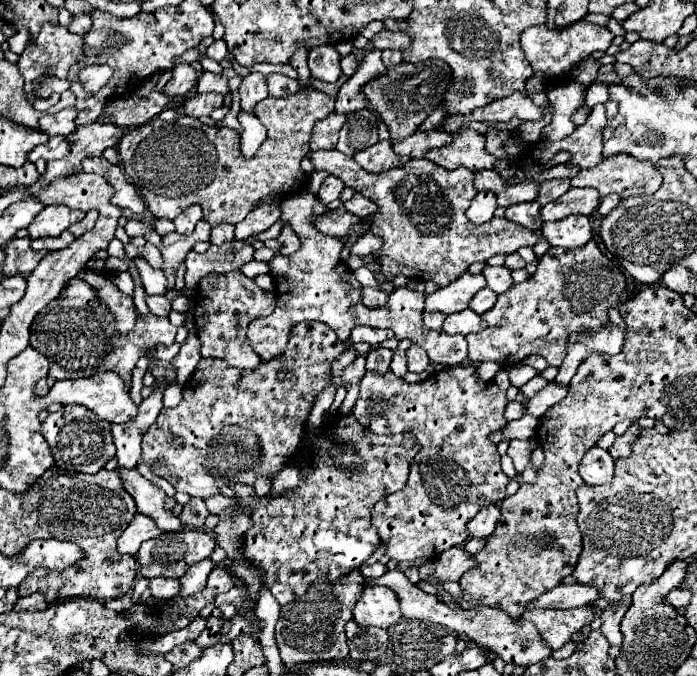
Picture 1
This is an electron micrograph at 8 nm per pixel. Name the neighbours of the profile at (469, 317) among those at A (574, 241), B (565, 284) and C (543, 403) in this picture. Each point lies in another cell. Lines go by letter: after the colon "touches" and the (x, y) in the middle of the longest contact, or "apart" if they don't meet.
A: apart
B: touches (480, 330)
C: apart

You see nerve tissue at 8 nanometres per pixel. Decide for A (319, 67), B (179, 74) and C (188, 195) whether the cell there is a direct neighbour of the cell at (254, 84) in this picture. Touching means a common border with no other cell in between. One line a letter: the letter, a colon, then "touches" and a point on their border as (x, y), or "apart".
A: apart
B: apart
C: touches (260, 101)

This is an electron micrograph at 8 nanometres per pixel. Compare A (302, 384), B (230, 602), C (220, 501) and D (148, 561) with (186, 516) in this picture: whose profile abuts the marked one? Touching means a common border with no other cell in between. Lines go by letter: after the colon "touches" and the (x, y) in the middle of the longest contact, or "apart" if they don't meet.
A: touches (199, 497)
B: apart
C: touches (206, 507)
D: touches (193, 528)

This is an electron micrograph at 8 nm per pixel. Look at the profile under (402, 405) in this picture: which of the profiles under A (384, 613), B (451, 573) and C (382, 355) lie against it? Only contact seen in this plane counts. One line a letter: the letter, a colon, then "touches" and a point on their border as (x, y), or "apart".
A: apart
B: touches (447, 549)
C: touches (378, 373)

